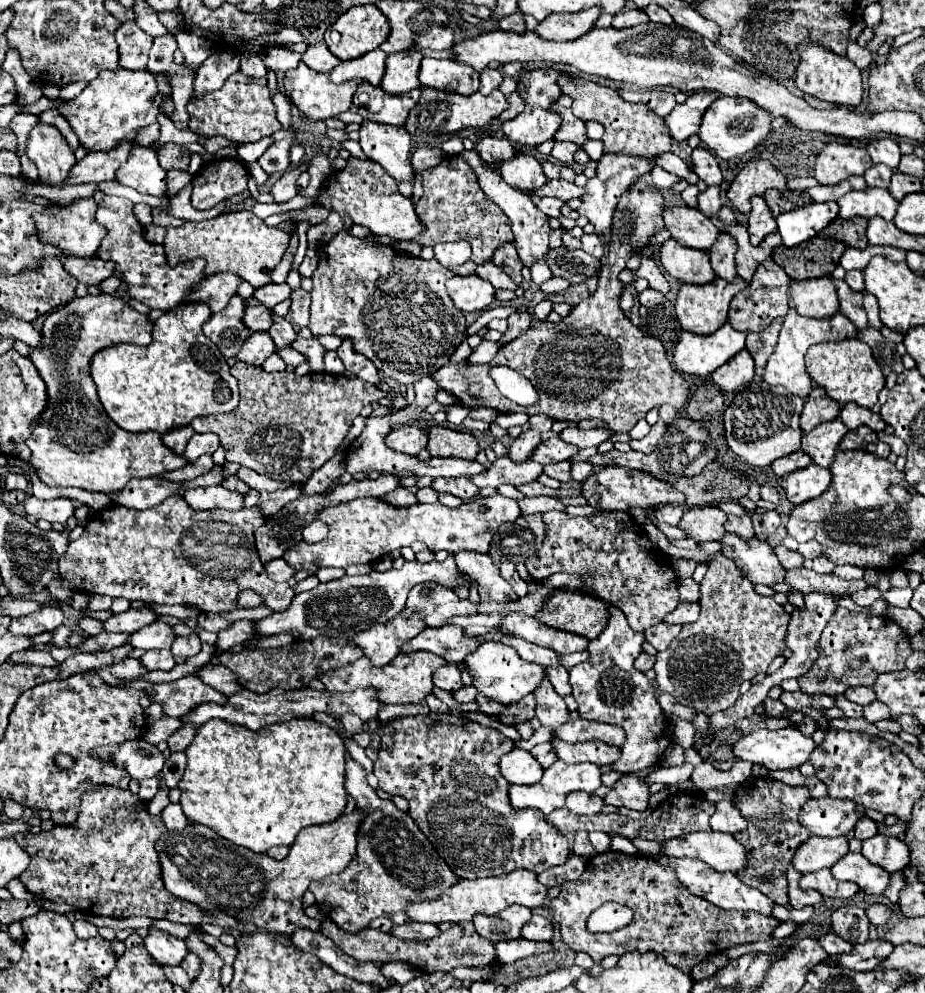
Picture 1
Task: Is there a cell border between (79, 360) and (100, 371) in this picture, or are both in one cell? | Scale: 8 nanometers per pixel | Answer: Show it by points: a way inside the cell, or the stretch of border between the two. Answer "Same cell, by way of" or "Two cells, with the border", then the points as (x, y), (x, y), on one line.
Two cells, with the border (128, 343), (107, 346), (105, 349), (99, 350), (91, 358), (90, 375), (95, 383), (99, 400), (105, 411)

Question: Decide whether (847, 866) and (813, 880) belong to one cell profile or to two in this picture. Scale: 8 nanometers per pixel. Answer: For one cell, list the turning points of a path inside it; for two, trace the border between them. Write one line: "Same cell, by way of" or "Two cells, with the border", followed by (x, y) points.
Two cells, with the border (831, 868), (831, 872), (837, 880), (854, 882), (855, 884), (858, 884), (860, 886), (860, 890)

